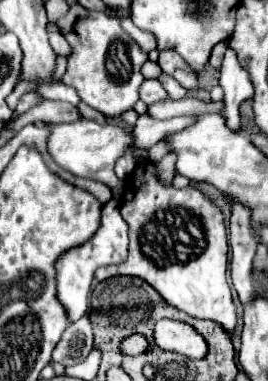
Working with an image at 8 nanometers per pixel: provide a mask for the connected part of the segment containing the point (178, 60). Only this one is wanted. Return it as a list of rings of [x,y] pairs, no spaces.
[[[165,50],[165,52],[159,52],[159,62],[161,70],[169,76],[173,76],[183,88],[187,90],[199,90],[199,74],[173,50]]]

